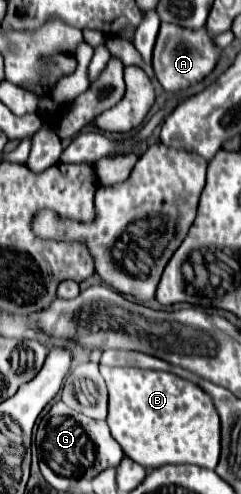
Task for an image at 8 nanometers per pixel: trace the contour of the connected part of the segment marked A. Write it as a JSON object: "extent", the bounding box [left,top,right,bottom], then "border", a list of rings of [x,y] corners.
{"extent":[153,23,219,93],"border":[[[161,23],[157,43],[153,49],[153,69],[155,69],[157,81],[163,85],[167,93],[177,93],[199,83],[203,77],[207,77],[213,71],[213,67],[217,65],[217,59],[219,59],[219,49],[213,45],[213,39],[207,33],[207,29],[191,31],[179,25]]]}

